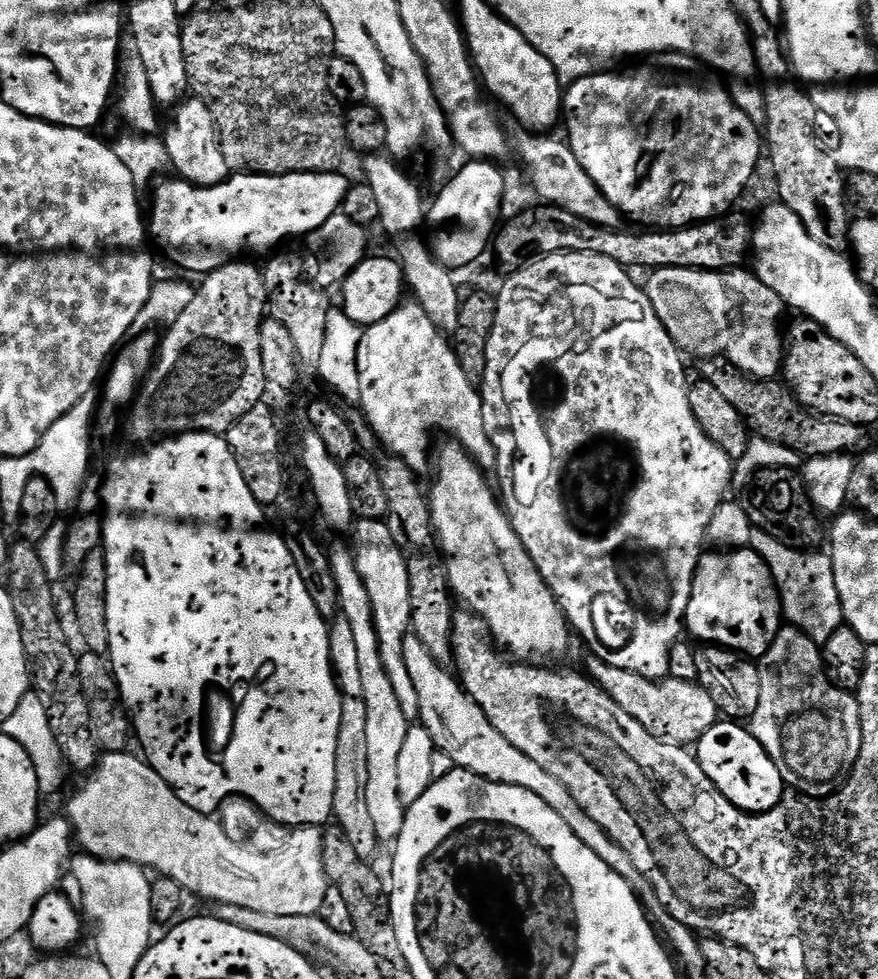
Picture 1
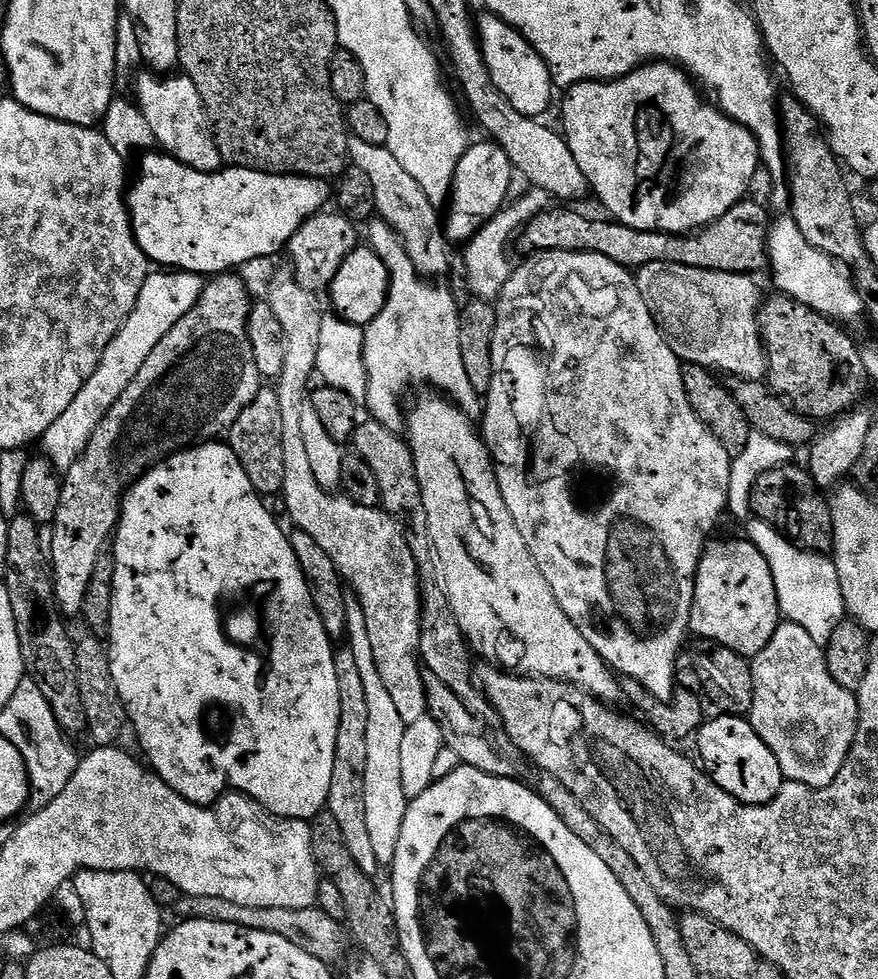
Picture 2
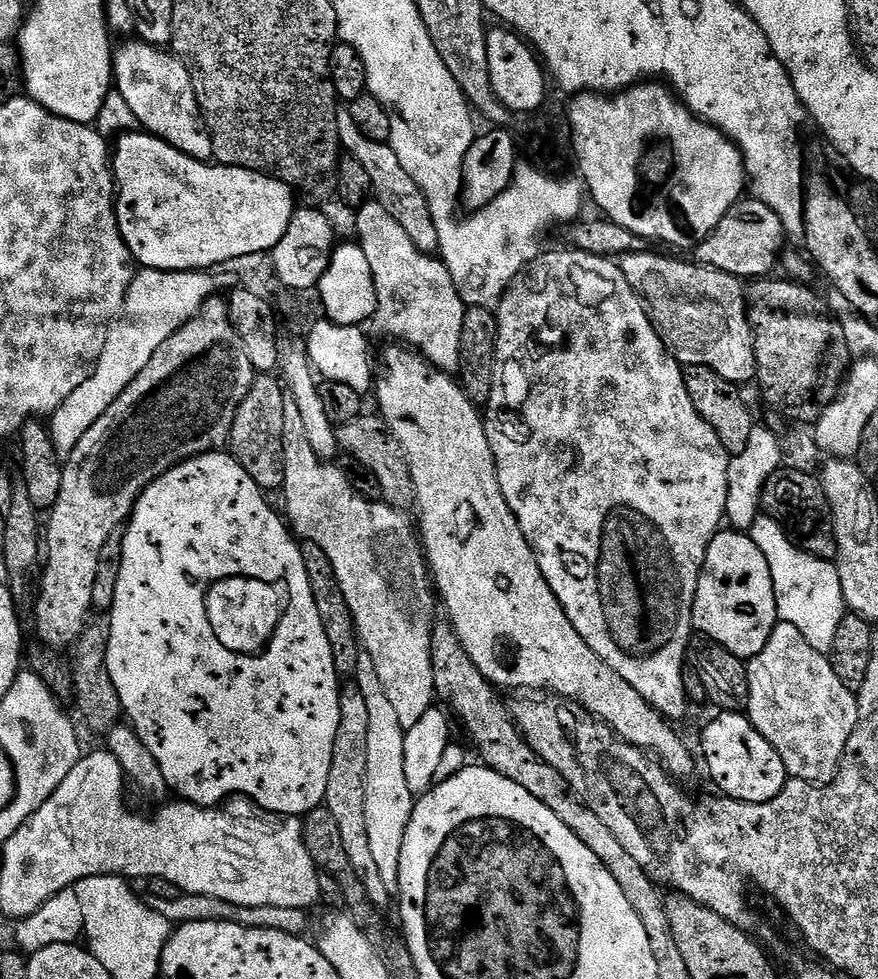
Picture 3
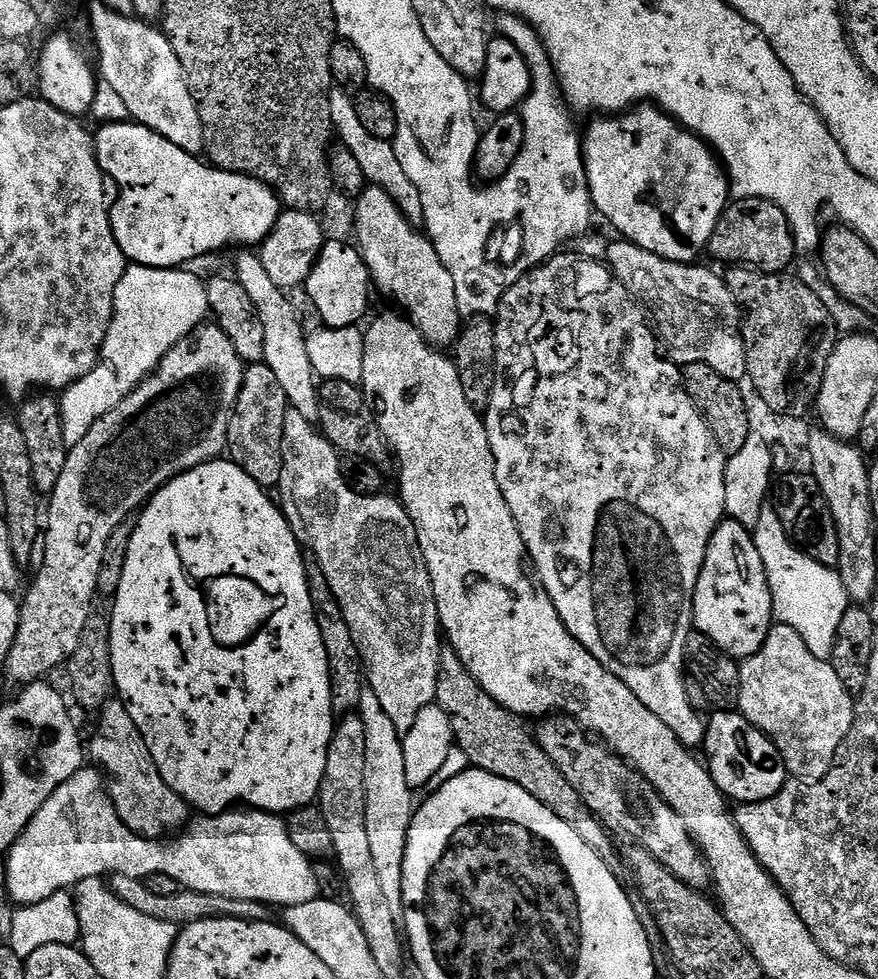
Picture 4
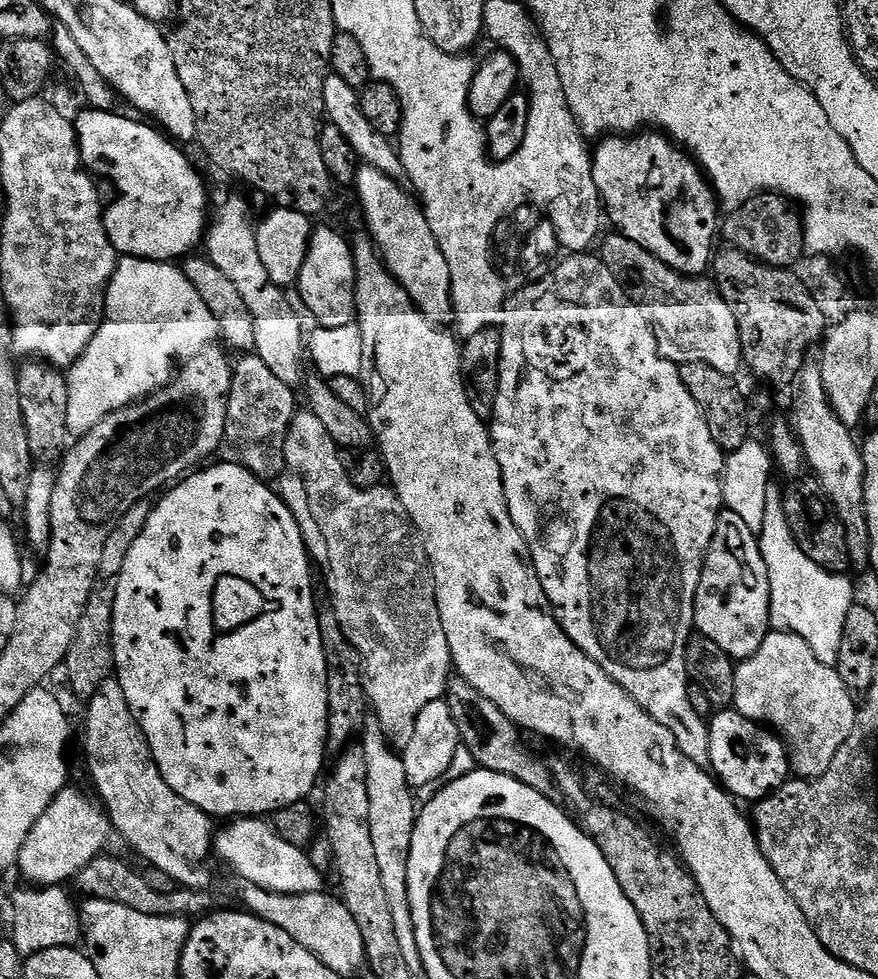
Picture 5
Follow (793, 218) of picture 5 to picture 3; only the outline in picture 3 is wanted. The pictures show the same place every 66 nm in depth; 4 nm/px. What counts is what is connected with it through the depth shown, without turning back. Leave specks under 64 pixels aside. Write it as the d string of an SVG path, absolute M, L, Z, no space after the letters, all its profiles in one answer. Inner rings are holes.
M742 198L728 211L726 218L714 226L711 234L696 245L694 260L705 268L722 270L736 276L742 282L763 280L771 277L775 273L772 271L781 263L786 252L784 240L786 241L786 233L782 218L778 218L778 214L774 214L766 202Z

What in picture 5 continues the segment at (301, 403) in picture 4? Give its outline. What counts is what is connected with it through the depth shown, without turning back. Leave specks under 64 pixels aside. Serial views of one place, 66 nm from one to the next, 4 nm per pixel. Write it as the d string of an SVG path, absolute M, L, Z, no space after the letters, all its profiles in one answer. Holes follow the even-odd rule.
M215 191L211 193L210 200L214 211L206 228L206 256L214 266L218 266L218 270L222 270L222 274L226 274L226 278L230 278L230 282L234 282L238 294L242 294L242 300L252 311L256 330L255 355L260 356L262 362L266 362L266 366L270 366L270 370L282 378L282 382L293 386L303 385L306 380L306 332L304 336L299 314L284 297L285 289L279 288L270 274L266 274L266 266L262 266L254 220L248 217L247 202L232 192Z

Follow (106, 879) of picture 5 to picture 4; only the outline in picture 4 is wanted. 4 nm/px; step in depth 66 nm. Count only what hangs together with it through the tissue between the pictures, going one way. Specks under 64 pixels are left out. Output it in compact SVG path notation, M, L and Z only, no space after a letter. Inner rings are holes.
M113 875L110 880L112 893L126 906L134 906L138 914L146 914L146 918L158 918L158 922L183 926L202 922L210 918L234 918L235 920L268 920L270 908L267 904L259 904L253 900L239 900L238 898L226 898L222 894L202 894L182 890L178 894L154 894L145 881L138 878L126 878Z

